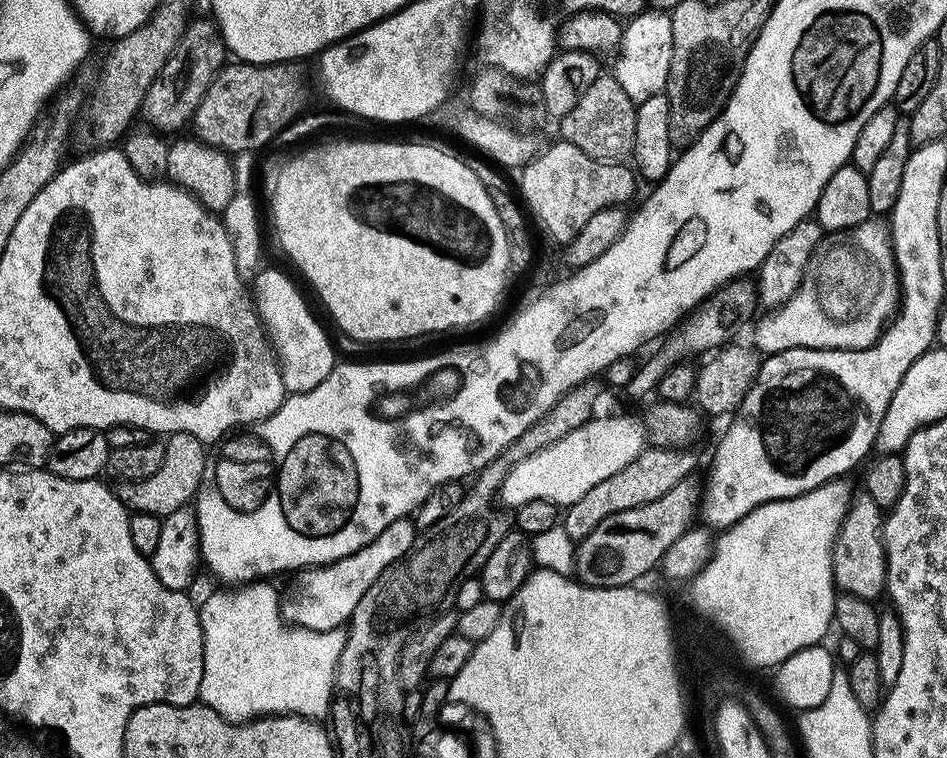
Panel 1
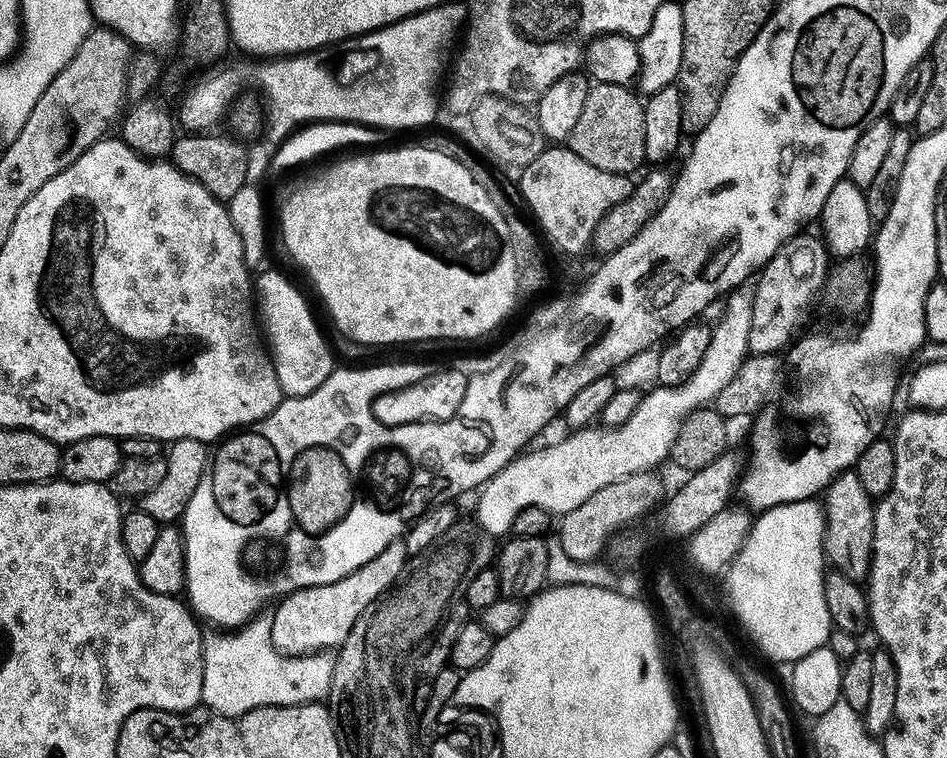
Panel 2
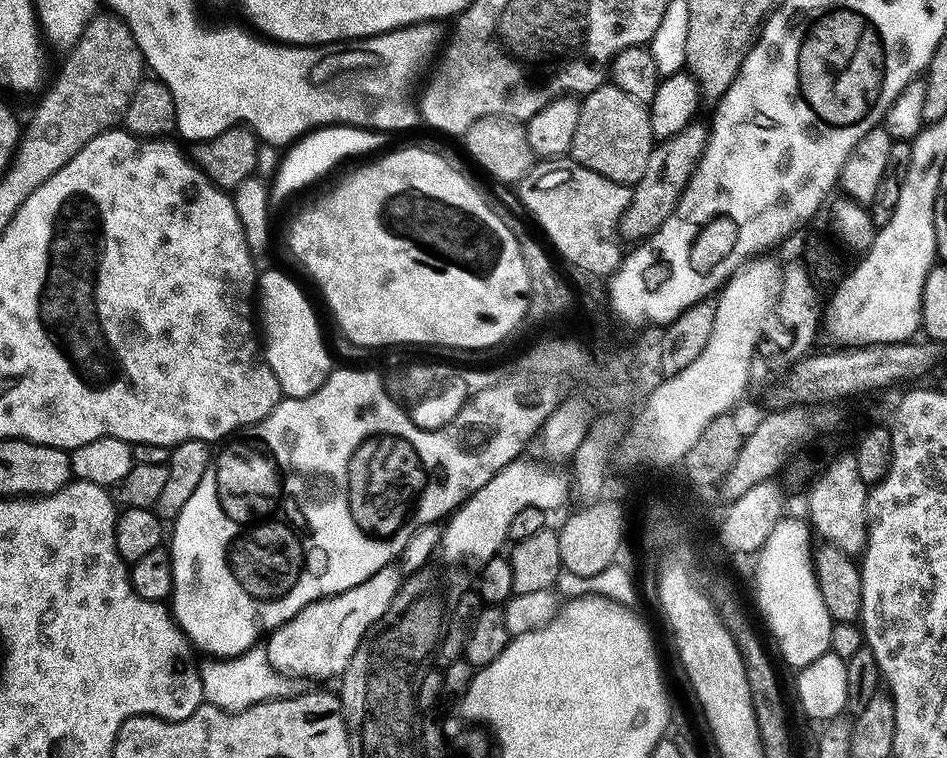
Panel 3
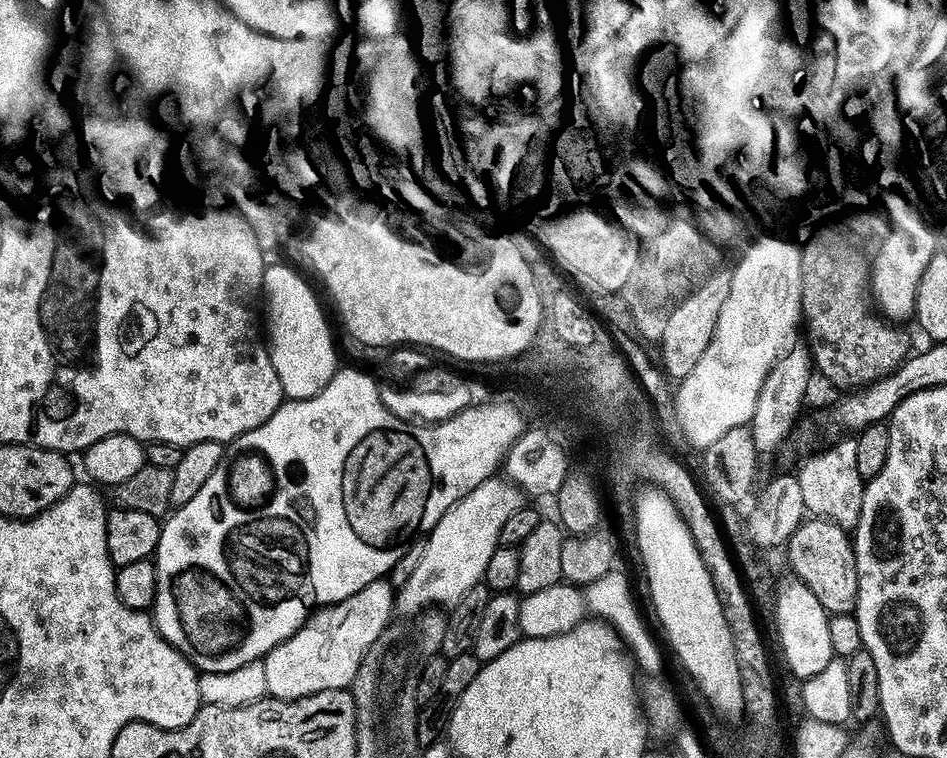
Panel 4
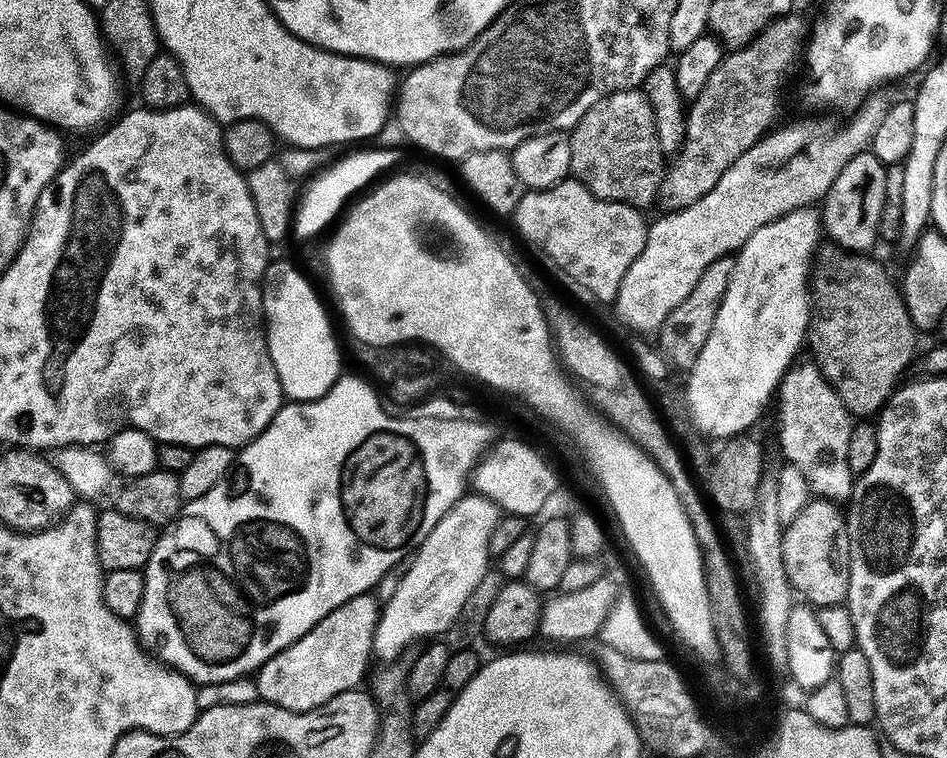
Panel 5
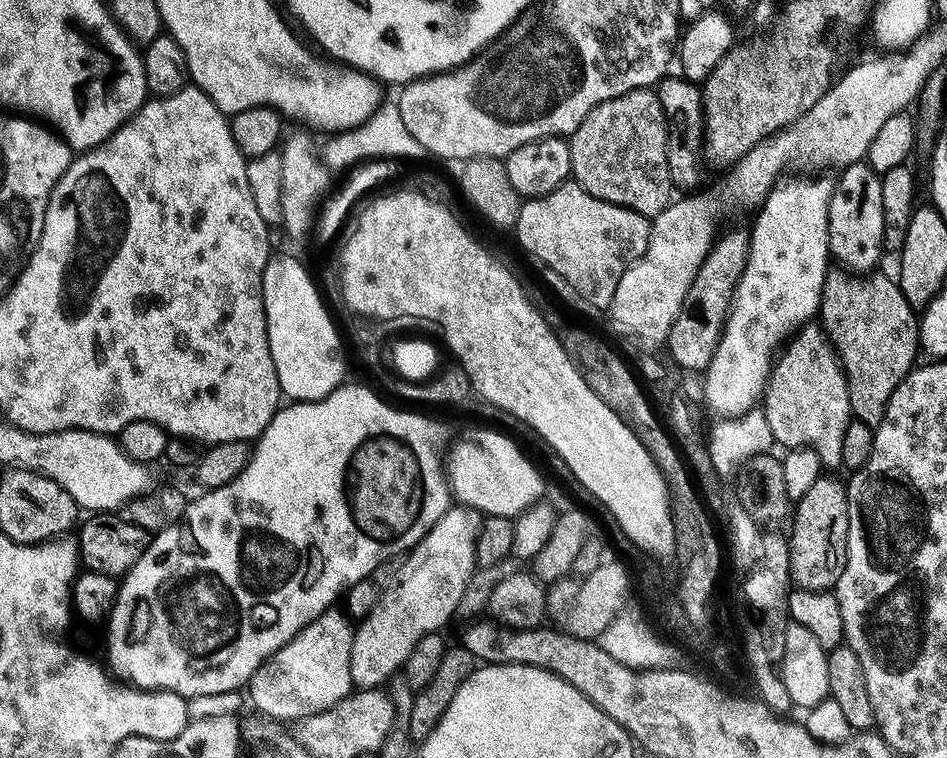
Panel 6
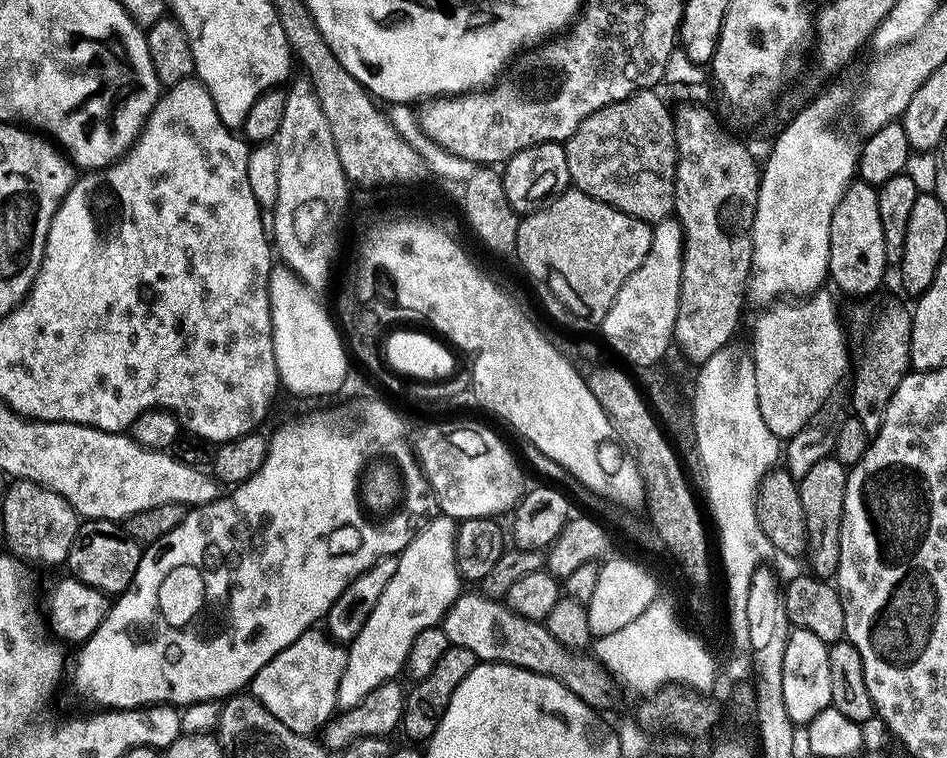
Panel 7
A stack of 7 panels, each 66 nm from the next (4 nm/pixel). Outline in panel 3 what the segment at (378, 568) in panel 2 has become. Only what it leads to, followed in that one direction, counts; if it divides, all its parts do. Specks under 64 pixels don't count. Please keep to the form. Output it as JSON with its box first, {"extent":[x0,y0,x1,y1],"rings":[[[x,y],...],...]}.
{"extent":[266,566,402,676],"rings":[[[387,566],[380,568],[372,576],[345,592],[336,592],[333,596],[321,596],[315,600],[307,601],[303,605],[297,616],[292,616],[266,643],[268,661],[272,667],[281,674],[287,672],[304,672],[309,668],[312,672],[321,672],[322,675],[328,676],[331,672],[337,674],[343,673],[348,667],[348,660],[351,659],[361,640],[369,635],[371,624],[379,625],[383,621],[384,615],[396,601],[402,583],[402,575],[398,567]]]}

